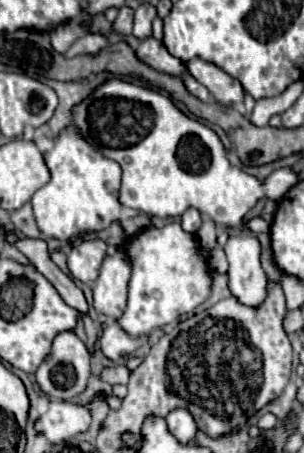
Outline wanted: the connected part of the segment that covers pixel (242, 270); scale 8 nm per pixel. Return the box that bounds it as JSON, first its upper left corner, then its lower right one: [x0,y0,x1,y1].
[224,233,268,307]

